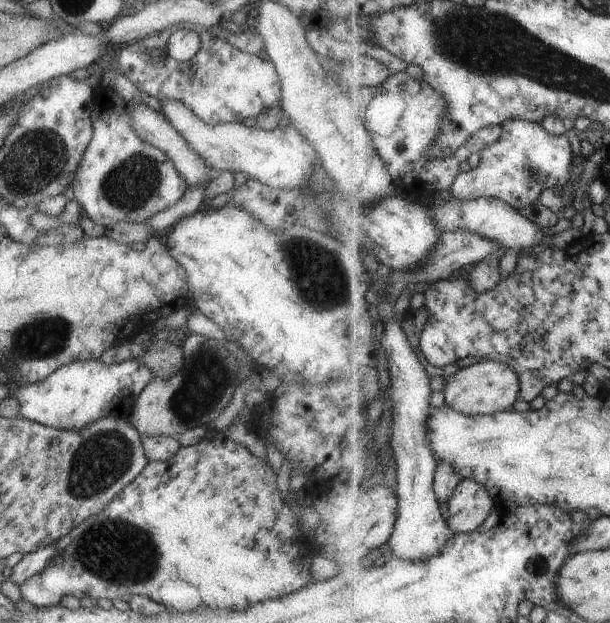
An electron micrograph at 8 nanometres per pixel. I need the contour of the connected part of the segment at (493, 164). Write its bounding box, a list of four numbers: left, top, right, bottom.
[449,118,573,210]

